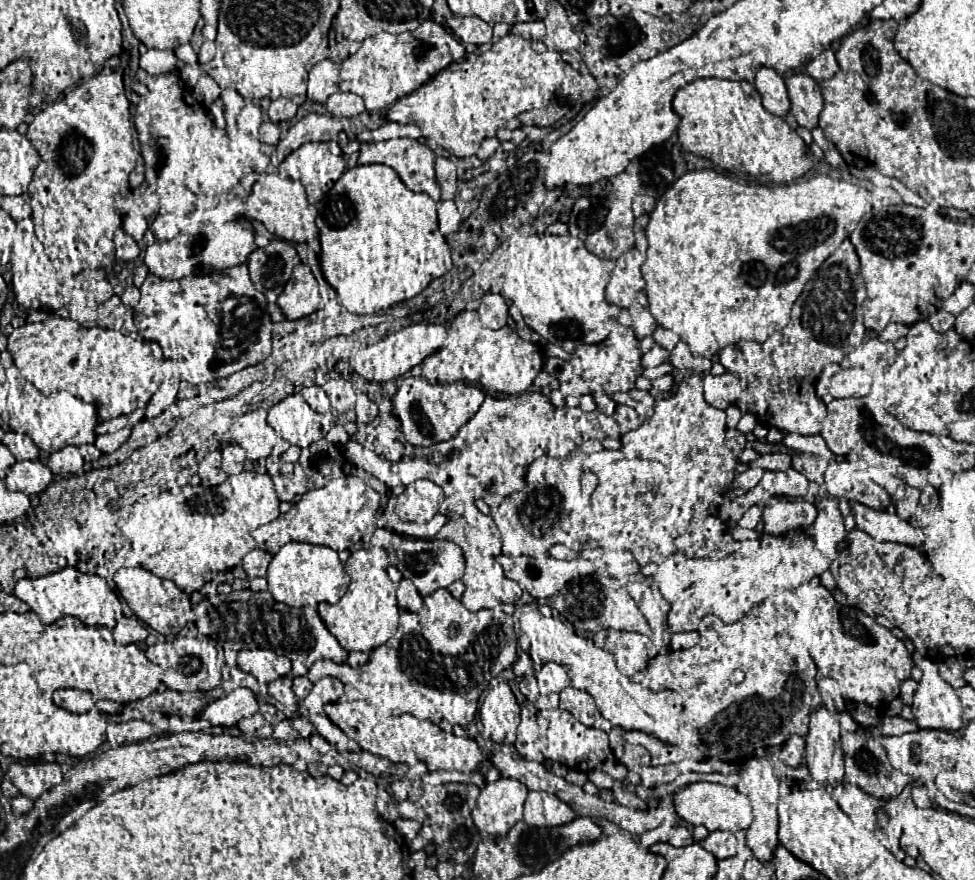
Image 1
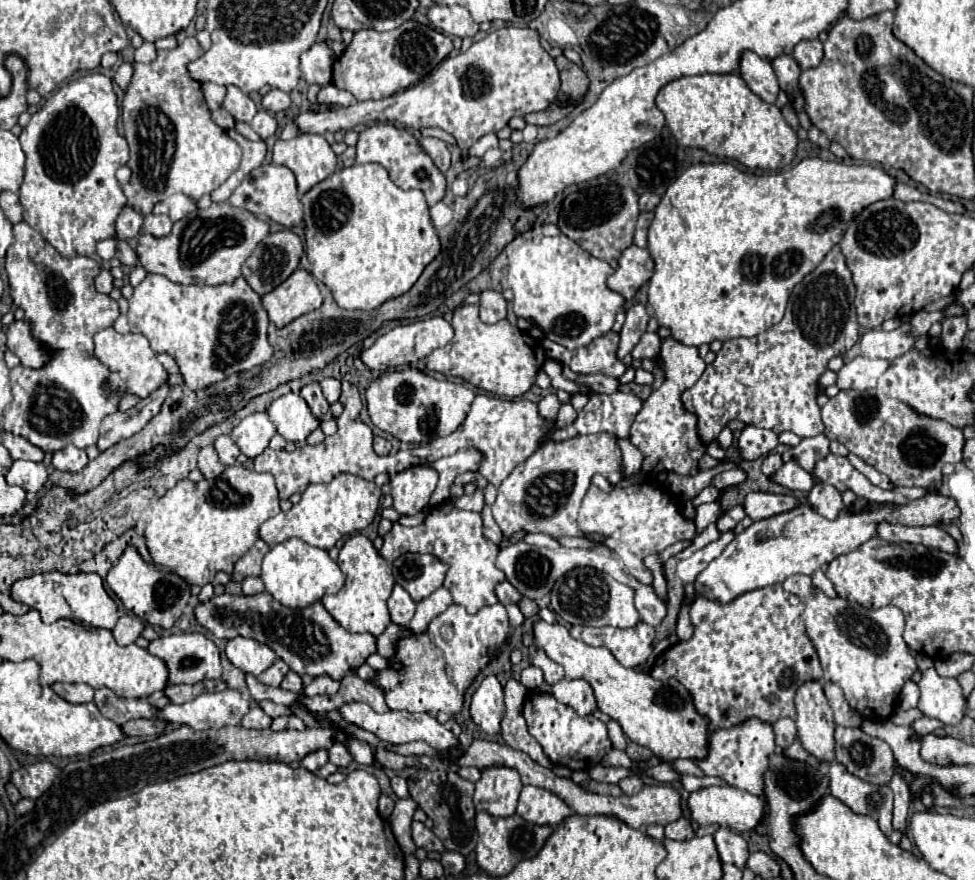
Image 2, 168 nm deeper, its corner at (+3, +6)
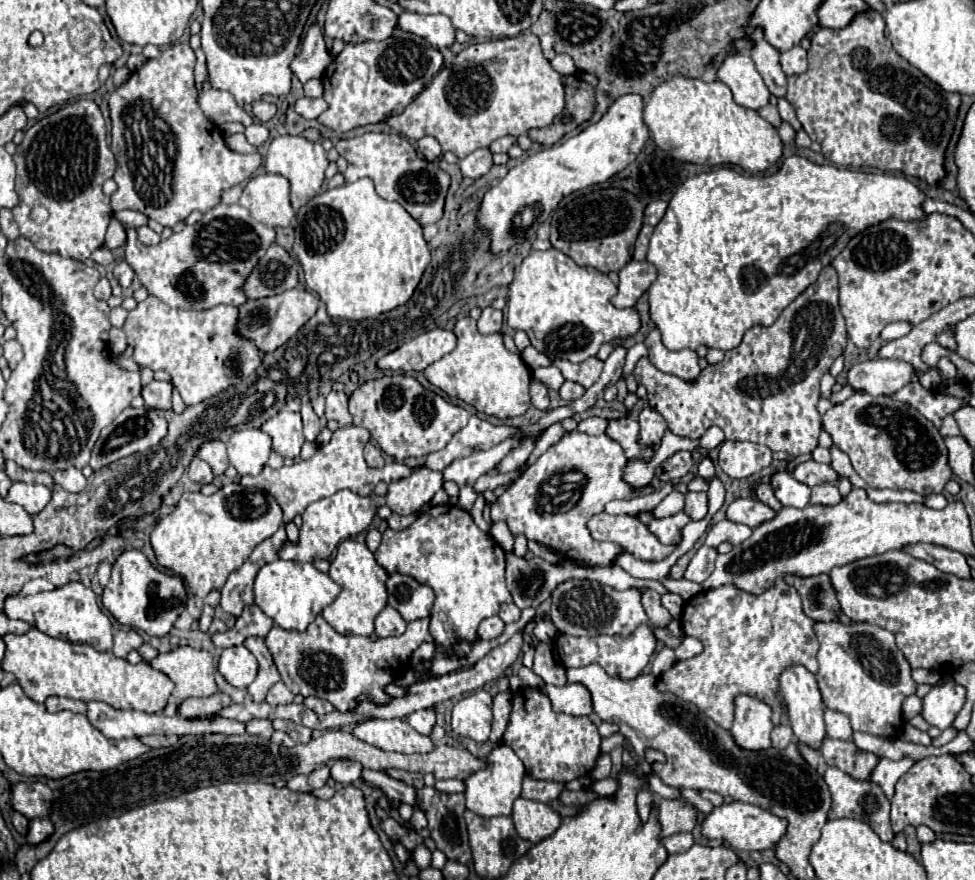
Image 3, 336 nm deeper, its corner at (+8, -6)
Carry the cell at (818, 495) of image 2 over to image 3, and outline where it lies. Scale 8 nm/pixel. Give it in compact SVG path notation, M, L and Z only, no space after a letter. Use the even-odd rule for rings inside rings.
M822 483L812 487L812 497L810 503L824 503L824 505L836 505L842 499L838 487L834 487L832 483Z

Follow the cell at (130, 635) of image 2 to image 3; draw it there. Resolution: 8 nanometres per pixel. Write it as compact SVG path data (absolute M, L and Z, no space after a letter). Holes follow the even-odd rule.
M120 629L118 633L114 633L114 655L126 657L132 649L138 649L142 643L142 637L134 629Z

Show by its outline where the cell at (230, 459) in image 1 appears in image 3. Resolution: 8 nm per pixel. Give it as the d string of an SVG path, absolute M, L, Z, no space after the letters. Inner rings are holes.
M206 441L206 443L202 443L198 447L196 455L212 467L214 475L222 475L226 471L226 467L228 467L226 445L222 441Z

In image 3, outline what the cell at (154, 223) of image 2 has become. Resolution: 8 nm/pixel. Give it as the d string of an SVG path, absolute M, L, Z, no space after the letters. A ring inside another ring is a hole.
M148 225L138 227L138 239L140 239L144 245L158 245L158 243L160 243L160 235L154 233Z

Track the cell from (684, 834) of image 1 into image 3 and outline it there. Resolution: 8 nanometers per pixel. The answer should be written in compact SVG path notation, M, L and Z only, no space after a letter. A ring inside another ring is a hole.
M676 833L676 835L664 837L662 843L668 849L668 853L684 853L694 845L694 839L690 833Z

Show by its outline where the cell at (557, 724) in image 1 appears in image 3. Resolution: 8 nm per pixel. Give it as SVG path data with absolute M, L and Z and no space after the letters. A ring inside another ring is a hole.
M518 689L512 695L512 713L502 741L522 759L528 777L568 783L588 775L600 755L600 733L588 717L556 713L540 689Z

